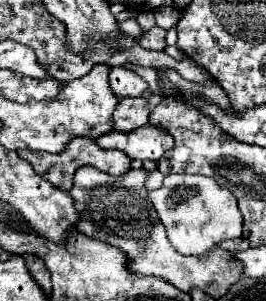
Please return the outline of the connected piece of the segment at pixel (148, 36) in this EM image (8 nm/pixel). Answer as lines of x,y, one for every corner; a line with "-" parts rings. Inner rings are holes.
151,28
151,30
147,30
141,38
139,38
141,42
141,46
145,48
145,50
163,50
167,44
165,44
165,30
163,28

